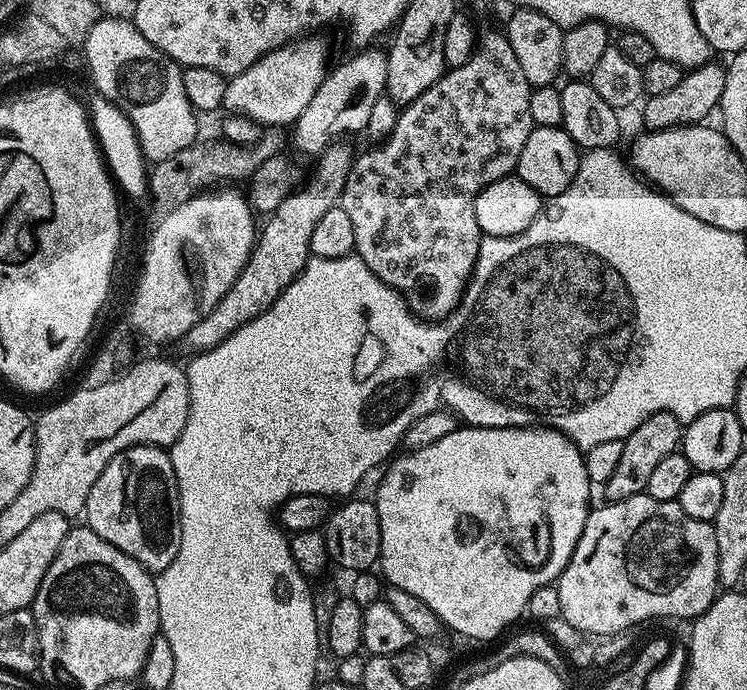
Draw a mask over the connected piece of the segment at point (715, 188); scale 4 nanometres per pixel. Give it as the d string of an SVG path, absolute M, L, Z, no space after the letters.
M707 123L683 124L680 128L663 128L657 132L645 131L632 144L633 169L653 188L664 193L673 200L686 214L694 214L694 218L702 218L702 222L710 222L710 226L720 224L720 139L724 136L719 127L707 128Z

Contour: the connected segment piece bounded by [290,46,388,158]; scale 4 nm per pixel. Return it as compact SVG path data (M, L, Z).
M369 46L363 50L357 51L357 56L344 61L336 68L333 67L328 75L324 77L322 86L310 98L310 106L302 110L302 114L296 119L294 127L290 132L290 144L293 144L300 152L305 152L311 158L319 157L320 153L328 149L329 146L343 141L345 138L352 138L355 132L363 133L373 111L374 102L386 92L386 78L388 77L388 57L383 51L379 52L379 47Z

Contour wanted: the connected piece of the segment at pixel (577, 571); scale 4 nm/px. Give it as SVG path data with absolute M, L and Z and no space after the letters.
M646 494L601 505L589 511L582 538L578 538L578 546L574 546L574 554L556 584L563 623L595 636L612 636L659 616L689 622L703 617L721 587L715 527L709 521L690 518L677 501L650 498Z

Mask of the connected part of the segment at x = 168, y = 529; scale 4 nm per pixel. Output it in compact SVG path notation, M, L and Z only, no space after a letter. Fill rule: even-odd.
M139 444L128 448L122 454L110 458L110 466L102 470L98 482L94 482L94 490L90 490L90 498L86 498L86 506L82 513L87 527L94 530L110 546L122 550L122 554L130 554L149 572L158 574L174 562L178 554L178 546L182 542L182 522L180 521L180 499L176 475L172 469L171 455L165 449L155 448L149 444Z

